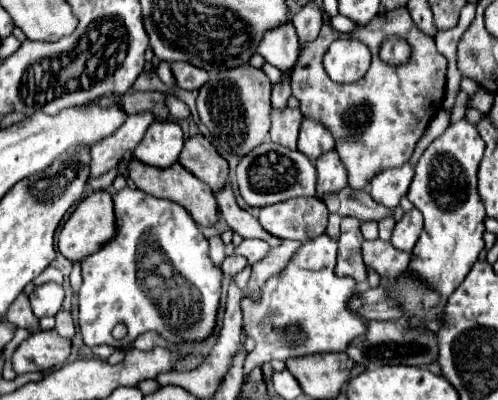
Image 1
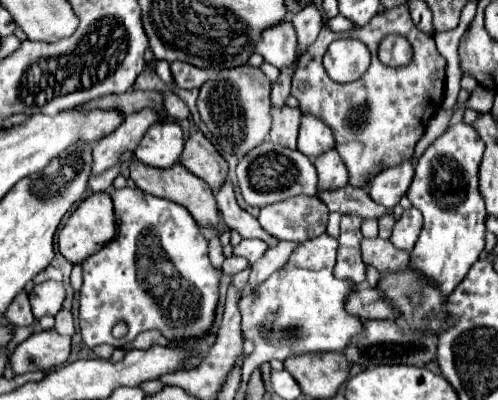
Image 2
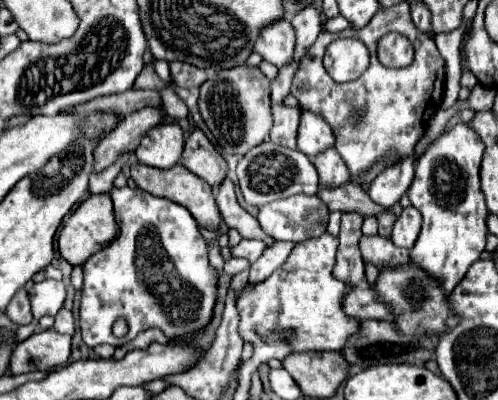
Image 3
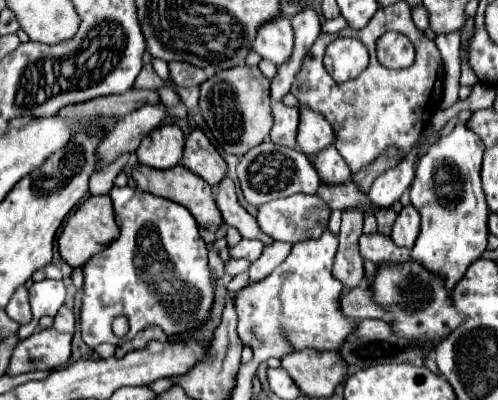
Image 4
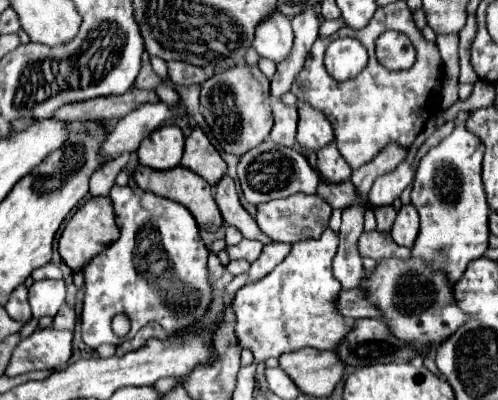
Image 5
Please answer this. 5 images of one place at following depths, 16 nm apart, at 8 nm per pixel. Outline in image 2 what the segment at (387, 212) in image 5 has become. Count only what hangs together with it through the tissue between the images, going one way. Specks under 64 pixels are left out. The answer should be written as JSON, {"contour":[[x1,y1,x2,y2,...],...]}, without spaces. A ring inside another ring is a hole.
{"contour":[[388,214,388,216,380,216,378,220,378,228,380,228,380,238,390,238,392,234,392,228,394,228,394,214]]}

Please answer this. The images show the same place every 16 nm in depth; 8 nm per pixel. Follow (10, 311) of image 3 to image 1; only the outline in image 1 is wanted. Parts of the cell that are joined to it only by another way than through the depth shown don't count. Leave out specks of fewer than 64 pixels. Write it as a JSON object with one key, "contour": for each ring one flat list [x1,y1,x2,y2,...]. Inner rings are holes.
{"contour":[[24,292,10,304,10,308,6,312,6,320,10,320,16,326,26,326,32,330,34,330,34,326,38,326,38,318,32,314,30,300]]}

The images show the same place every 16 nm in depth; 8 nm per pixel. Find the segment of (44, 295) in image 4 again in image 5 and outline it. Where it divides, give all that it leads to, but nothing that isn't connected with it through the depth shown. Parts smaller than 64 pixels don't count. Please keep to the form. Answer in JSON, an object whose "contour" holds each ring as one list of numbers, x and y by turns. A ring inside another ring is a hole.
{"contour":[[40,280,28,288,28,302,32,306,34,318,56,316,60,306,64,304,66,288,64,280]]}

